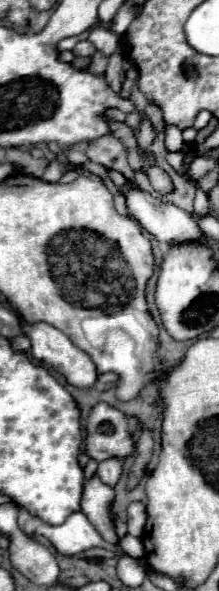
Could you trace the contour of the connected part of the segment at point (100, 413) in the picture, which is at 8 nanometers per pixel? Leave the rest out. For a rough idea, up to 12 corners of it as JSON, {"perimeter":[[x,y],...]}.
{"perimeter":[[98,403],[86,419],[86,455],[128,457],[132,437],[118,409]]}

